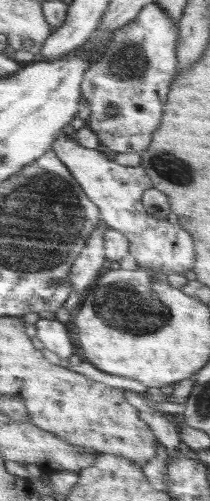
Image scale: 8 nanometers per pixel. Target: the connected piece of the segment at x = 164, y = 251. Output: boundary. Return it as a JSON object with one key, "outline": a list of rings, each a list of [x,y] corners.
{"outline":[[[61,132],[51,149],[70,170],[85,196],[99,209],[101,220],[105,221],[109,228],[120,231],[128,238],[129,253],[140,268],[158,269],[163,274],[182,274],[192,269],[192,237],[178,225],[168,223],[169,220],[147,214],[141,204],[144,190],[153,187],[152,180],[145,174],[142,164],[134,167],[118,165],[114,160],[107,159],[102,152],[82,147],[74,138],[74,135],[66,136]]]}

